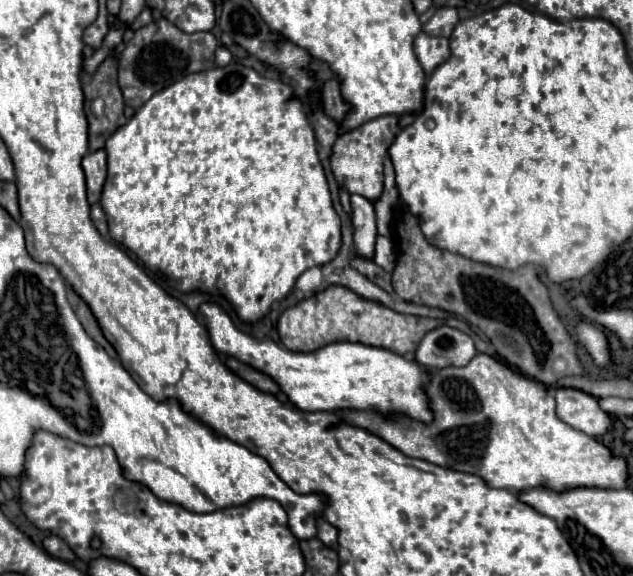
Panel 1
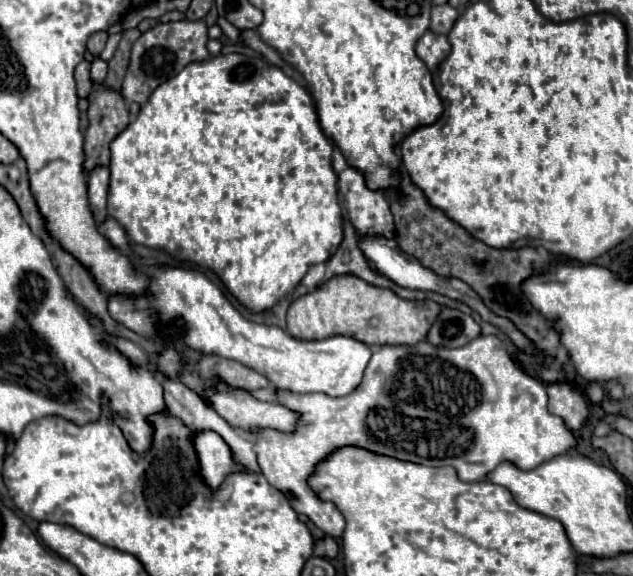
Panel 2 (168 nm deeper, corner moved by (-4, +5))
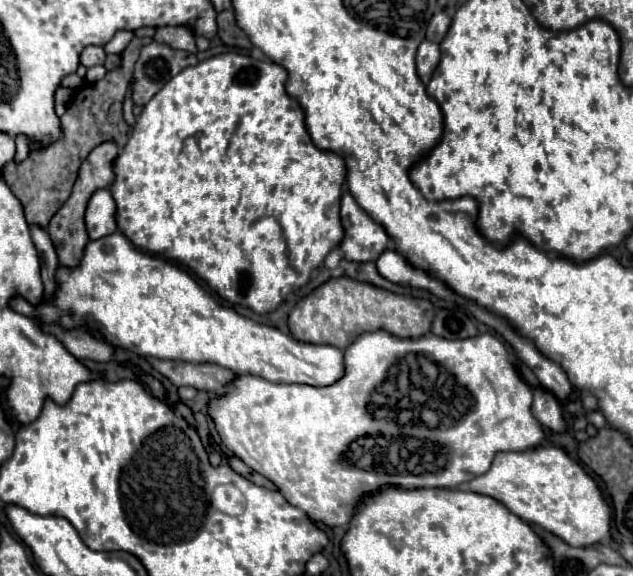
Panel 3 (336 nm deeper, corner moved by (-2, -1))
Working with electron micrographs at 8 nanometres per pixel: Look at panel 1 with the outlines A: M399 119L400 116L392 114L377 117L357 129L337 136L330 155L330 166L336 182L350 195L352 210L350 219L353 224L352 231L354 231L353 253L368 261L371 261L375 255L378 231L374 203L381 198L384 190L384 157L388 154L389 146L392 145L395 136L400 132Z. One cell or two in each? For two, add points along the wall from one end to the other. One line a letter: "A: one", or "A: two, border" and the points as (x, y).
A: two, border (350, 195), (360, 194), (373, 203)

